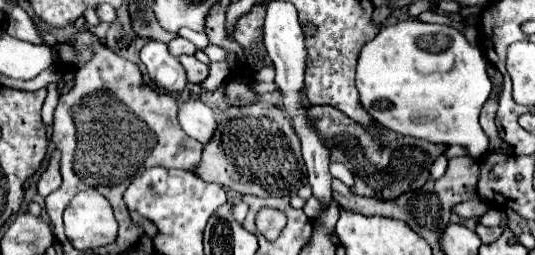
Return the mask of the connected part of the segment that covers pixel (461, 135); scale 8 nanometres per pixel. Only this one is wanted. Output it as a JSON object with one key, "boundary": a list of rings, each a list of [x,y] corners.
{"boundary":[[[415,18],[397,22],[393,28],[381,32],[361,48],[357,62],[357,92],[363,108],[371,118],[399,134],[421,138],[437,144],[461,144],[473,150],[471,158],[481,158],[489,150],[489,138],[479,126],[479,112],[491,94],[487,76],[487,58],[477,46],[471,46],[461,30],[447,24],[425,24]]]}

